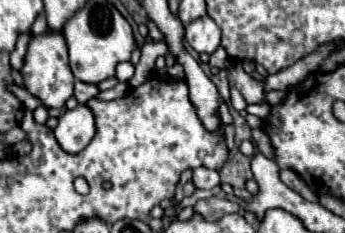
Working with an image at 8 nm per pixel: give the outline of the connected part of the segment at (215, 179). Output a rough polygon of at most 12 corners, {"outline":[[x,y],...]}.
{"outline":[[196,168],[192,182],[196,188],[220,184],[218,170]]}

